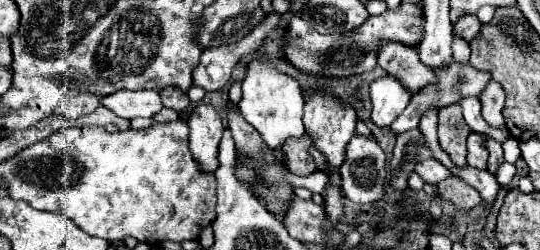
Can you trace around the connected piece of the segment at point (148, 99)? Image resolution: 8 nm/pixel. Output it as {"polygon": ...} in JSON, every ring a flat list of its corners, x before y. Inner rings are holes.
{"polygon":[[117,90,103,96,101,104,125,120,133,120,137,116,153,118,163,108,157,90]]}

